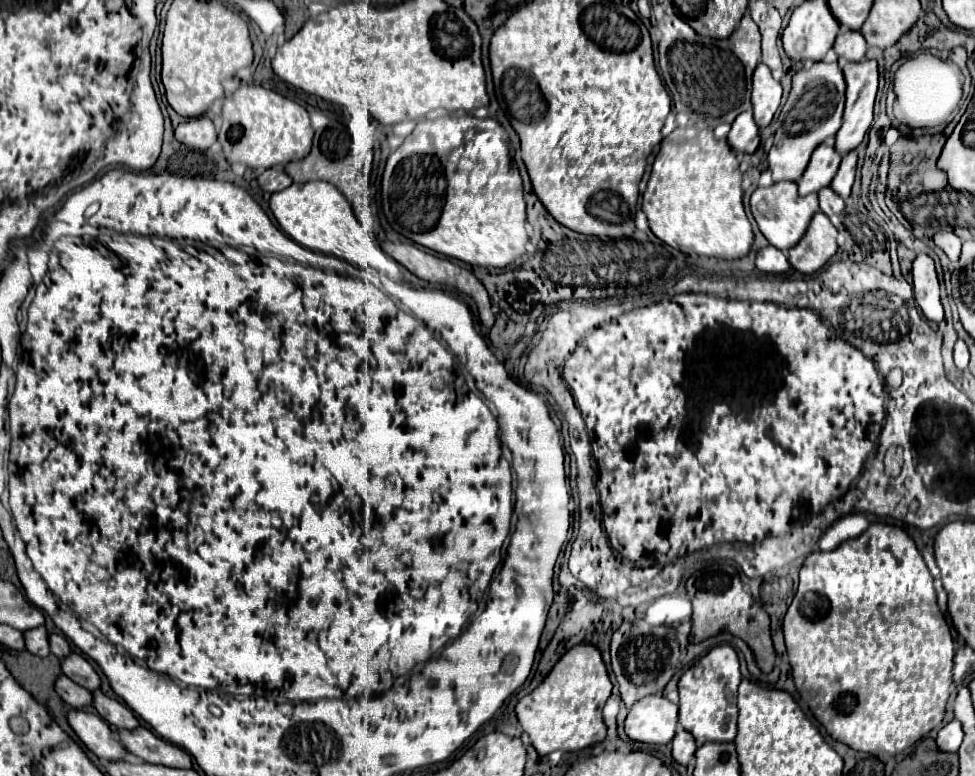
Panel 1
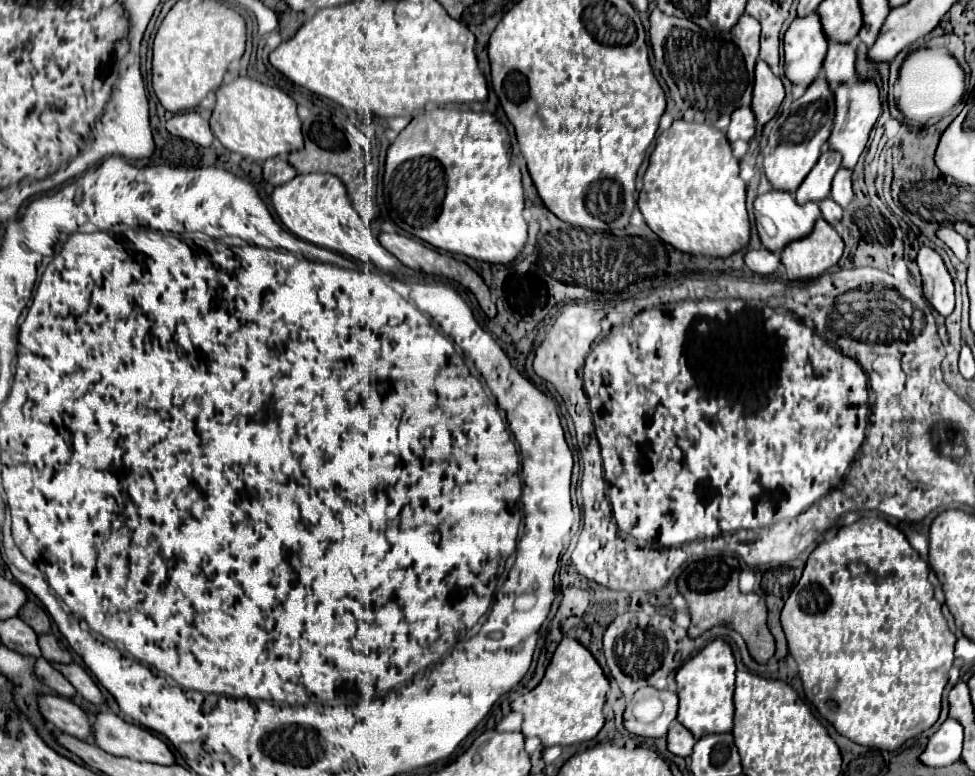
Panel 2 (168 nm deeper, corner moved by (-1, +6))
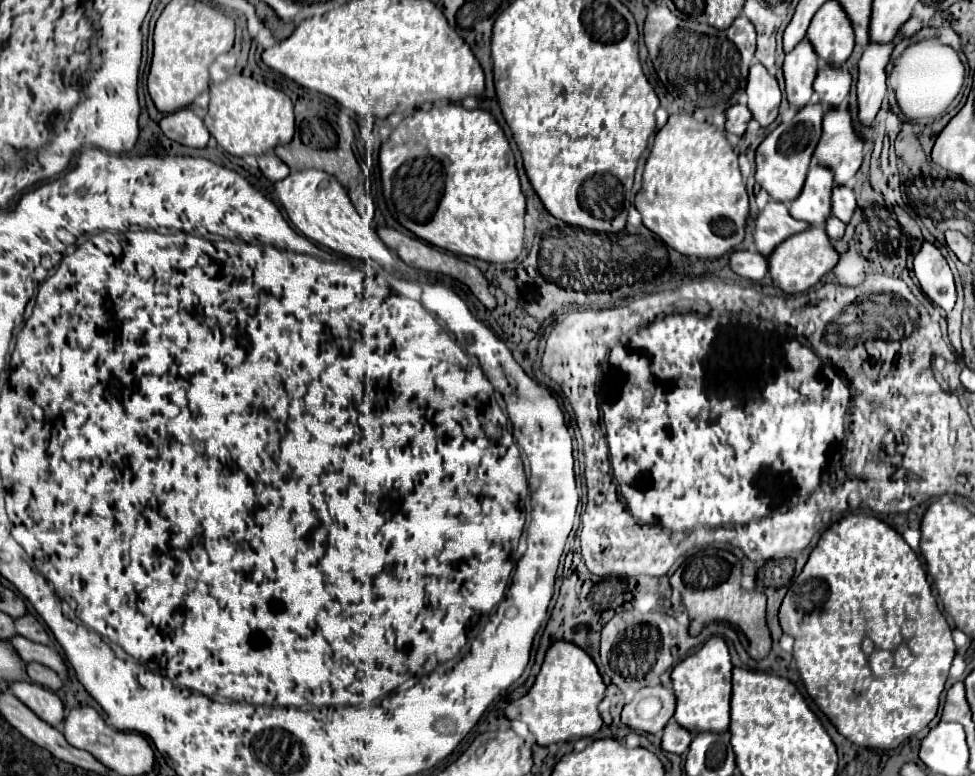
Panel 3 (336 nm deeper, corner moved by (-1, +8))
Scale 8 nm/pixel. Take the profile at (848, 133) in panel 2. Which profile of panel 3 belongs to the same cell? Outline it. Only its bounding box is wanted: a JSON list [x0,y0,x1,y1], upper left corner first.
[814,106,862,184]

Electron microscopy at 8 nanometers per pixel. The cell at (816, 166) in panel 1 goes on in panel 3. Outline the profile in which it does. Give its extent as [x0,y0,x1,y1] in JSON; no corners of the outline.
[790,162,832,226]

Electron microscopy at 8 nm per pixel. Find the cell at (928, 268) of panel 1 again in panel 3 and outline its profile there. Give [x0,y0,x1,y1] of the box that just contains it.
[914,242,956,312]

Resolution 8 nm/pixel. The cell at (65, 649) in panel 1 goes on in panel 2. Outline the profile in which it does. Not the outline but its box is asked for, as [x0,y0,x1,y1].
[18,600,50,634]

